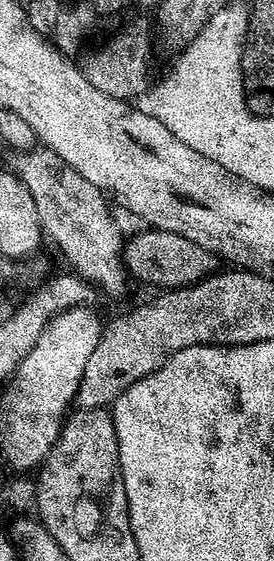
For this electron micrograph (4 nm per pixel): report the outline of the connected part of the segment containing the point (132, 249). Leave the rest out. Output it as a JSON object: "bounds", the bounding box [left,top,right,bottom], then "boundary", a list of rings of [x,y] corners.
{"bounds":[122,227,219,290],"boundary":[[[147,227],[146,232],[138,232],[125,241],[122,259],[126,262],[127,273],[146,284],[155,284],[158,290],[187,288],[199,280],[205,280],[219,267],[219,257],[206,252],[204,246],[196,246],[196,242],[188,242],[180,234],[172,234],[168,230]]]}

